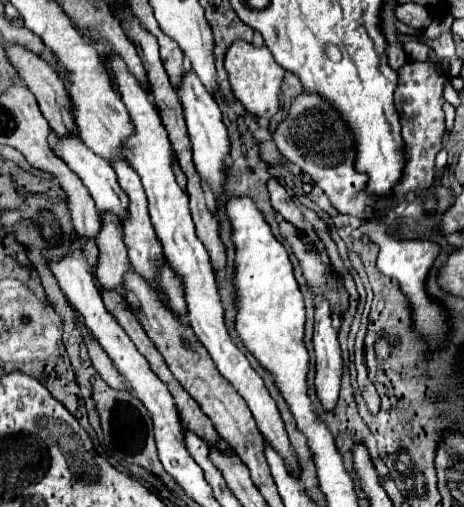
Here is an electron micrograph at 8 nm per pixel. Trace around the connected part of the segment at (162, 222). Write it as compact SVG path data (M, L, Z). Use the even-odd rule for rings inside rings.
M119 57L111 59L111 67L117 75L117 83L119 83L119 95L131 115L131 121L135 125L135 137L129 137L127 141L127 161L129 165L139 173L147 199L149 199L149 215L151 215L151 223L155 227L157 239L163 245L165 257L171 265L171 269L175 269L175 275L183 281L183 297L187 303L187 319L191 329L195 331L197 339L201 341L201 345L207 349L207 353L211 355L217 371L223 375L225 381L229 381L235 391L245 399L245 403L249 405L253 419L257 423L257 429L261 431L261 435L265 437L267 445L271 445L285 461L289 473L299 479L301 477L301 465L297 461L297 453L287 437L281 413L273 401L273 397L269 395L263 379L259 377L259 373L249 365L247 357L237 349L235 341L229 335L229 327L225 321L225 307L221 303L221 295L217 289L217 281L215 281L215 273L213 267L209 263L209 255L207 249L203 247L203 243L197 239L195 235L195 225L189 213L189 197L187 193L181 191L181 187L175 181L175 175L171 171L171 145L167 139L167 131L161 125L159 113L157 109L149 103L145 91L139 87L139 83L135 81L135 77L125 69L125 63Z

